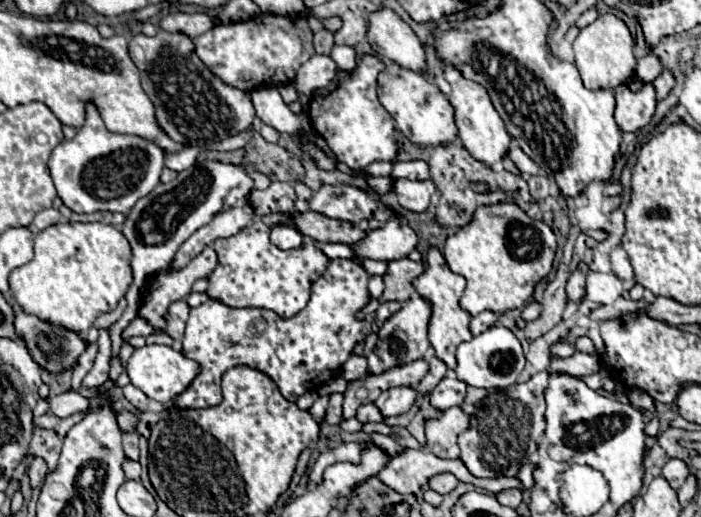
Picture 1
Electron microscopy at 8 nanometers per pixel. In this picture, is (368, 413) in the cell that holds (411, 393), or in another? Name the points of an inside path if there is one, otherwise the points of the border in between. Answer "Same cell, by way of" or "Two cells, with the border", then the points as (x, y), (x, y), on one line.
Two cells, with the border (375, 402), (375, 404), (380, 408), (380, 411), (385, 415), (386, 418)

